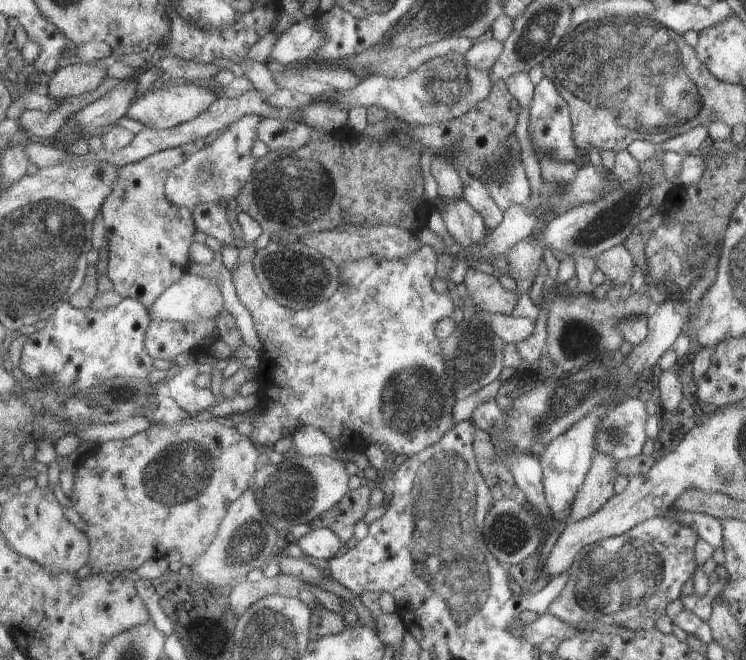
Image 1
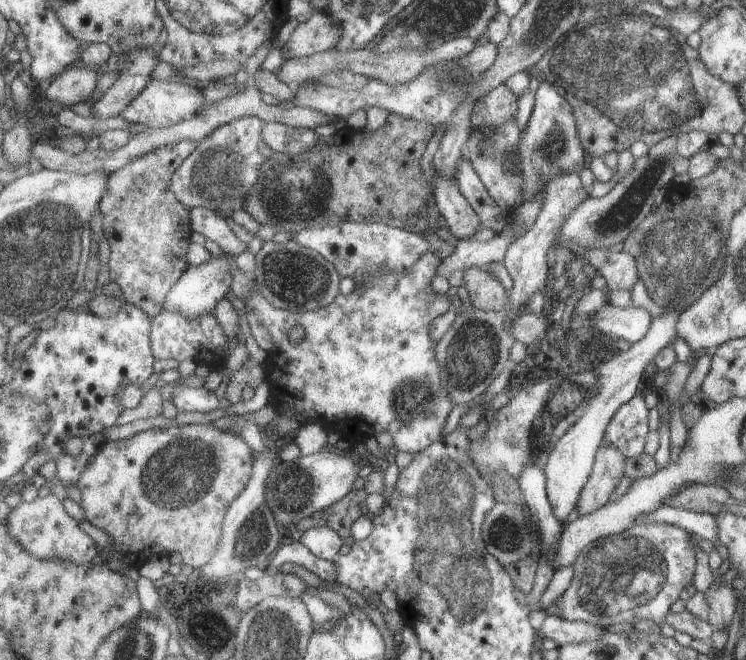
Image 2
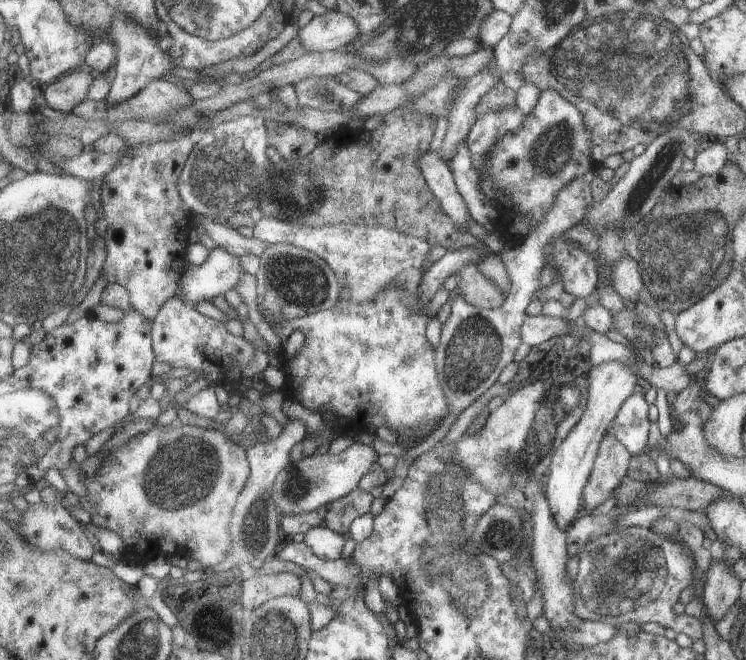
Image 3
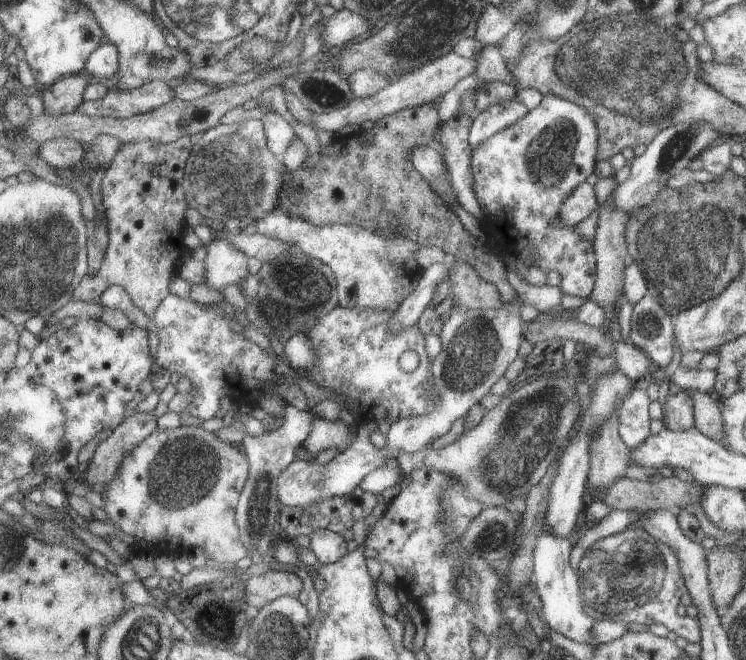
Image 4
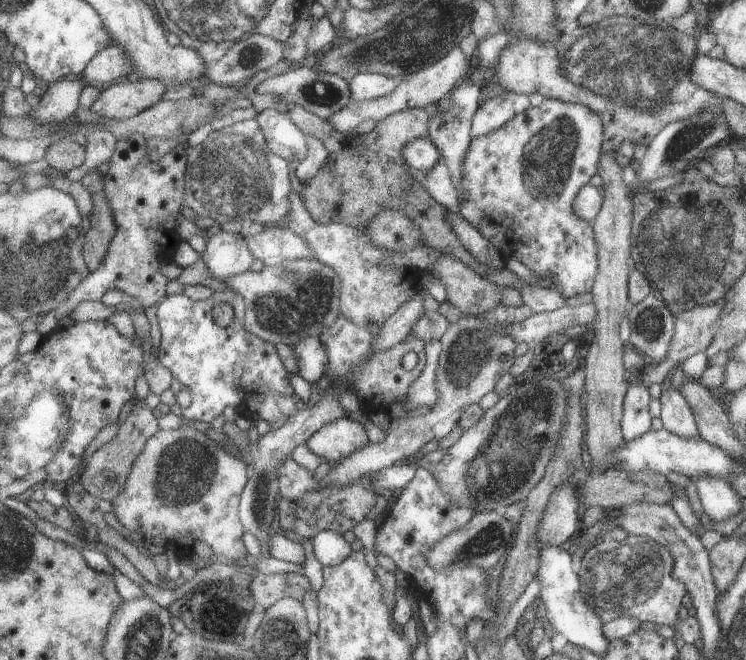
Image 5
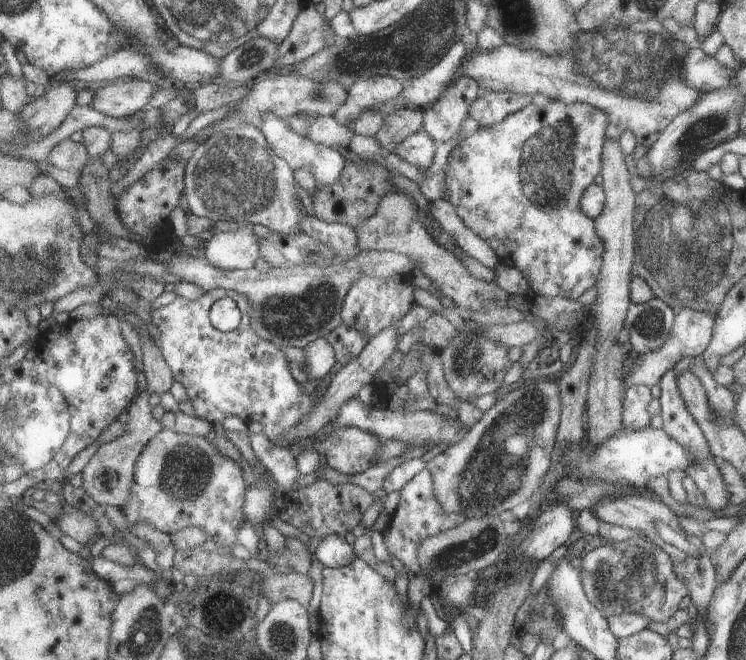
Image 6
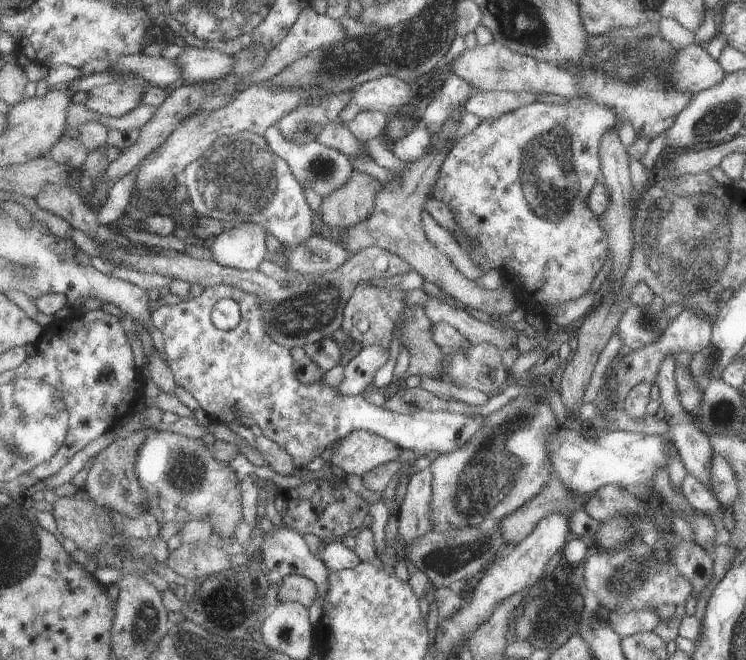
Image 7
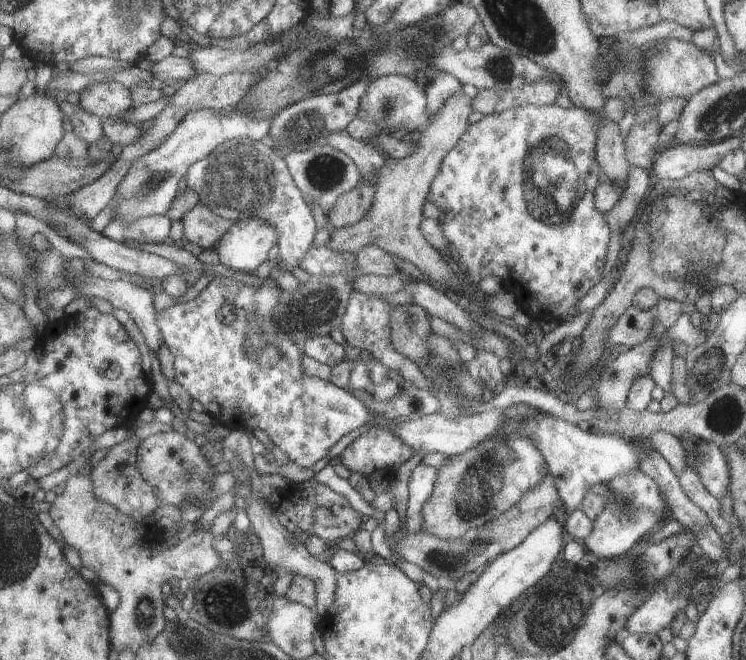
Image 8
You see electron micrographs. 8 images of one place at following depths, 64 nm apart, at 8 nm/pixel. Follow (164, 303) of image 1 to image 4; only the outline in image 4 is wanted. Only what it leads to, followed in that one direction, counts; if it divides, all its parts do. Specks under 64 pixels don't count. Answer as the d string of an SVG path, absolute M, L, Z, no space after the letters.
M214 237L207 245L204 258L206 285L212 289L238 285L248 274L249 256L222 237Z

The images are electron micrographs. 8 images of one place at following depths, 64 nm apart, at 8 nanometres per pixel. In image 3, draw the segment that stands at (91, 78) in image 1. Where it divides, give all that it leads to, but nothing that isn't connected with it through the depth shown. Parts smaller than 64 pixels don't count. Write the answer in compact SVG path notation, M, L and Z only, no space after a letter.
M70 71L50 83L44 93L39 95L39 99L58 112L73 112L74 108L87 98L93 80L88 71Z

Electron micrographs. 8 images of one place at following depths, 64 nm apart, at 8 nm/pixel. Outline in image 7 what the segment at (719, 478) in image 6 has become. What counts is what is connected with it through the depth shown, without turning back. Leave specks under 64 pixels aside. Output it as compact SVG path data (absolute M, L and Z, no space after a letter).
M668 355L662 367L659 368L659 374L654 382L660 390L660 401L665 408L665 419L669 422L666 438L678 449L689 472L689 476L695 477L698 481L700 480L705 487L711 490L711 484L714 483L711 480L711 460L714 449L711 447L710 436L696 426L692 416L690 416L690 413L682 406L679 400L679 390L675 379L676 367L674 355Z

